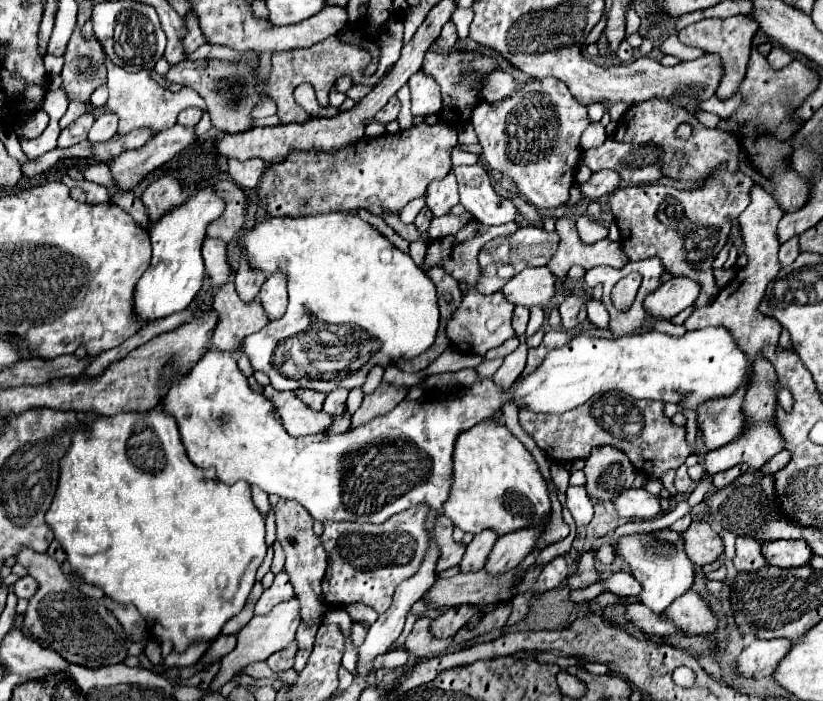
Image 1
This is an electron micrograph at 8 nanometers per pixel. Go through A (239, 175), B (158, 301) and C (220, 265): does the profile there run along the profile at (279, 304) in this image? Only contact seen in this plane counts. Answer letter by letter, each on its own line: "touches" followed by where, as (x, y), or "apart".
A: apart
B: apart
C: apart

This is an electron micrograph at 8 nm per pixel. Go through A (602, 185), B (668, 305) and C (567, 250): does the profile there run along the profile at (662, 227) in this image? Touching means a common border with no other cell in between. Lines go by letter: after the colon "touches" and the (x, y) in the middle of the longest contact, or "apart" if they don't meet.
A: touches (615, 190)
B: touches (694, 280)
C: touches (624, 251)

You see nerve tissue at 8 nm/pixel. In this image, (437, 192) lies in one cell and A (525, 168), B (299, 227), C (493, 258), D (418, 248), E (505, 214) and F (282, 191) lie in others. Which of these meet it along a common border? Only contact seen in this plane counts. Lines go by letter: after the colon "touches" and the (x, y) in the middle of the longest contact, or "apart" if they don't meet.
A: apart
B: apart
C: apart
D: apart
E: touches (457, 185)
F: touches (436, 179)

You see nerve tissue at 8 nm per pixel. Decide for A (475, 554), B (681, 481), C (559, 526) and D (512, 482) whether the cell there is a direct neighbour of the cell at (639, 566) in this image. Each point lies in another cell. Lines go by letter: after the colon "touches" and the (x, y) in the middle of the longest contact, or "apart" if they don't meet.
A: apart
B: apart
C: apart
D: apart

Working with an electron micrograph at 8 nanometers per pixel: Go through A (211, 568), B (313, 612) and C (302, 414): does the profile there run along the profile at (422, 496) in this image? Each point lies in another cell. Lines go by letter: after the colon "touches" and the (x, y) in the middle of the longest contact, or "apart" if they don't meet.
A: touches (184, 447)
B: touches (302, 506)
C: touches (282, 423)

